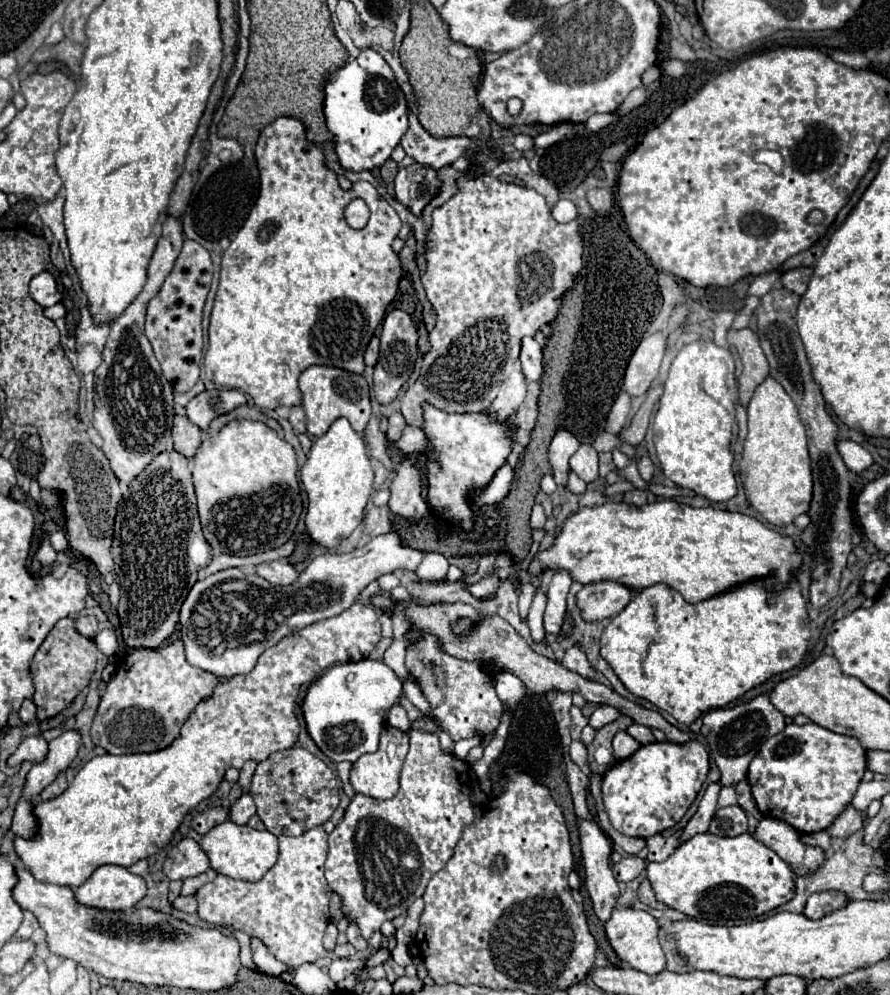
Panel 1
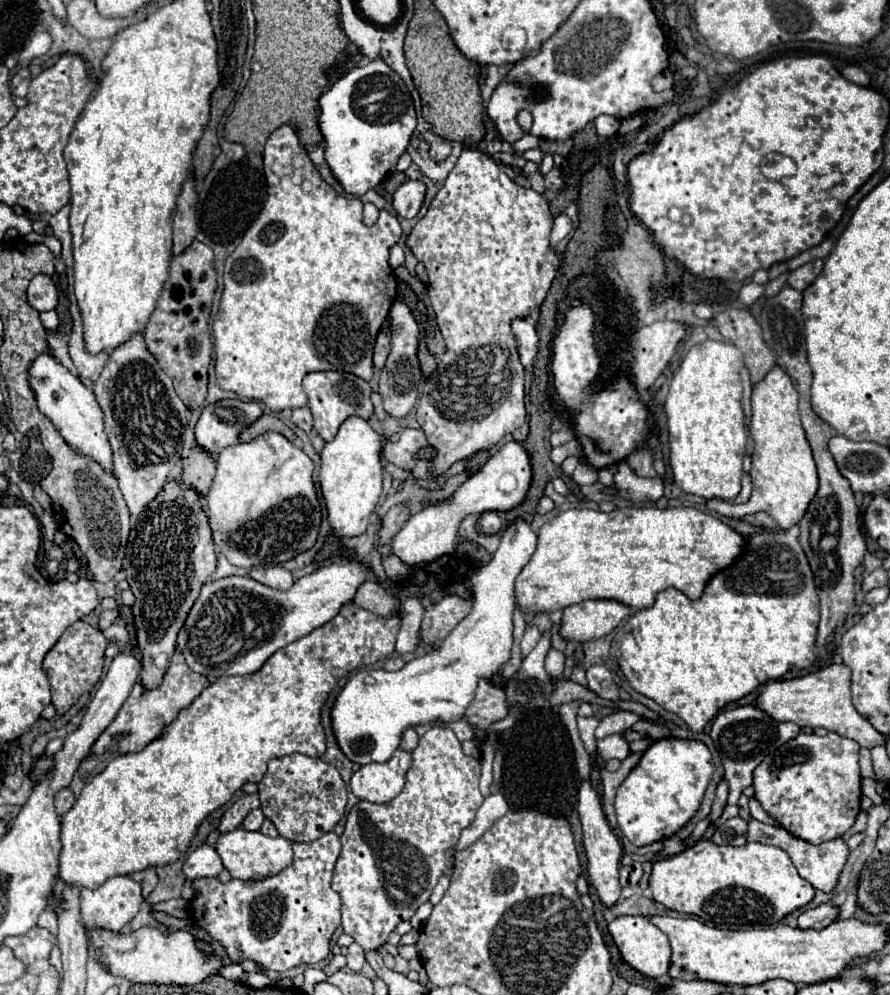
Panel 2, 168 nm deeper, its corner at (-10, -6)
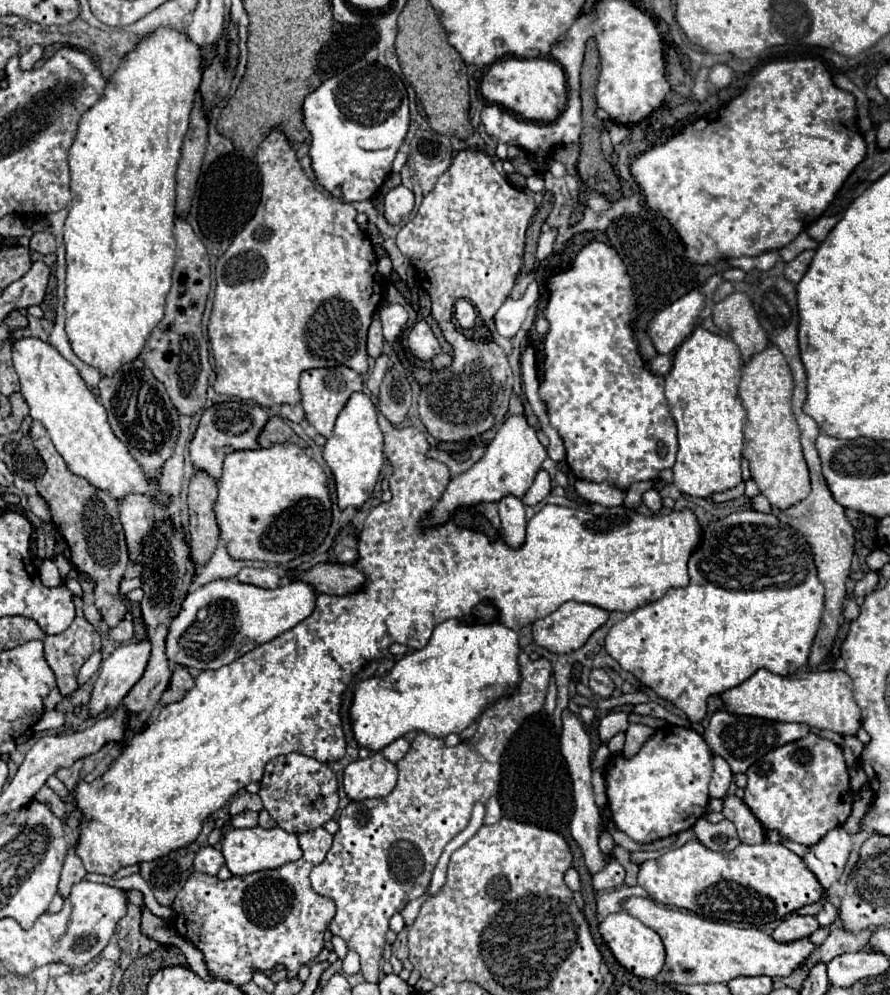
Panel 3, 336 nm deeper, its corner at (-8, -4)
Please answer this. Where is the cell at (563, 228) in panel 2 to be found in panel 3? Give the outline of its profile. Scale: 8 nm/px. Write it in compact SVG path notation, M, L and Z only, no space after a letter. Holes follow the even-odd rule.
M550 228L550 230L546 230L546 232L540 234L538 254L536 254L540 260L544 260L544 258L548 258L552 254L552 246L556 242L556 236L558 236L558 230L556 228Z

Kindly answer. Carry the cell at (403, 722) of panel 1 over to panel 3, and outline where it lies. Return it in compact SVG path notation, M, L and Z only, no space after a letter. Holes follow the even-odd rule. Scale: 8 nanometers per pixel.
M398 738L398 740L394 740L392 744L388 744L388 746L382 750L382 754L384 754L390 762L398 762L408 750L410 750L410 742L408 742L406 738Z

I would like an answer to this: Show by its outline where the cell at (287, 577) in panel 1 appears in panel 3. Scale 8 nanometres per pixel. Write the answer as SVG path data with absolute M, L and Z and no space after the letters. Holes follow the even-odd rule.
M242 568L236 576L244 584L254 584L260 588L278 588L280 576L270 568Z

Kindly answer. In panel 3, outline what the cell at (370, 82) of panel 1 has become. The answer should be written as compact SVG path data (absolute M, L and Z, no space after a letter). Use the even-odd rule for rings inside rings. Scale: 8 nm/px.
M360 60L348 66L344 72L326 80L318 90L306 96L304 102L304 124L310 130L312 146L310 158L318 182L332 192L332 196L344 202L362 202L372 198L372 194L382 186L384 178L390 174L392 160L406 138L410 126L408 96L402 80L386 66L378 62Z

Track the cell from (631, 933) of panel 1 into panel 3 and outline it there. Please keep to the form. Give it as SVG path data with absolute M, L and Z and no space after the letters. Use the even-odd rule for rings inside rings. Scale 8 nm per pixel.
M628 912L610 914L600 924L600 934L602 934L604 942L608 944L608 948L612 950L612 954L616 956L616 960L626 970L630 970L632 974L636 974L640 978L656 978L656 974L662 970L662 966L664 966L664 944L662 944L662 938L658 936L656 930L652 930L646 924L642 924L638 918L630 916Z

